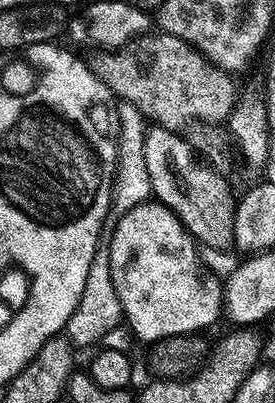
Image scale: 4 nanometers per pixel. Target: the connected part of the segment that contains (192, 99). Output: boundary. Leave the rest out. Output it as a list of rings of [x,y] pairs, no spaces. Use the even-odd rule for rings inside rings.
[[[155,30],[150,34],[137,35],[118,48],[96,52],[96,56],[89,60],[93,74],[110,90],[116,101],[132,103],[152,125],[179,132],[192,122],[223,122],[231,115],[231,107],[237,99],[237,87],[231,81],[234,79],[173,34]]]

